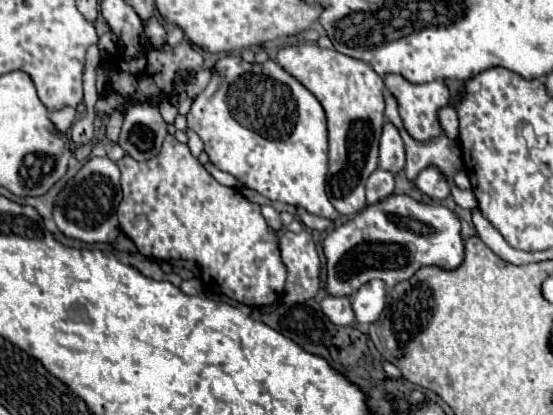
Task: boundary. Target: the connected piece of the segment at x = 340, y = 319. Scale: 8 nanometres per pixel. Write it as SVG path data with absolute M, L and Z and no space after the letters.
M326 296L322 302L324 316L336 326L350 326L354 322L354 312L350 306L350 298L330 298Z

